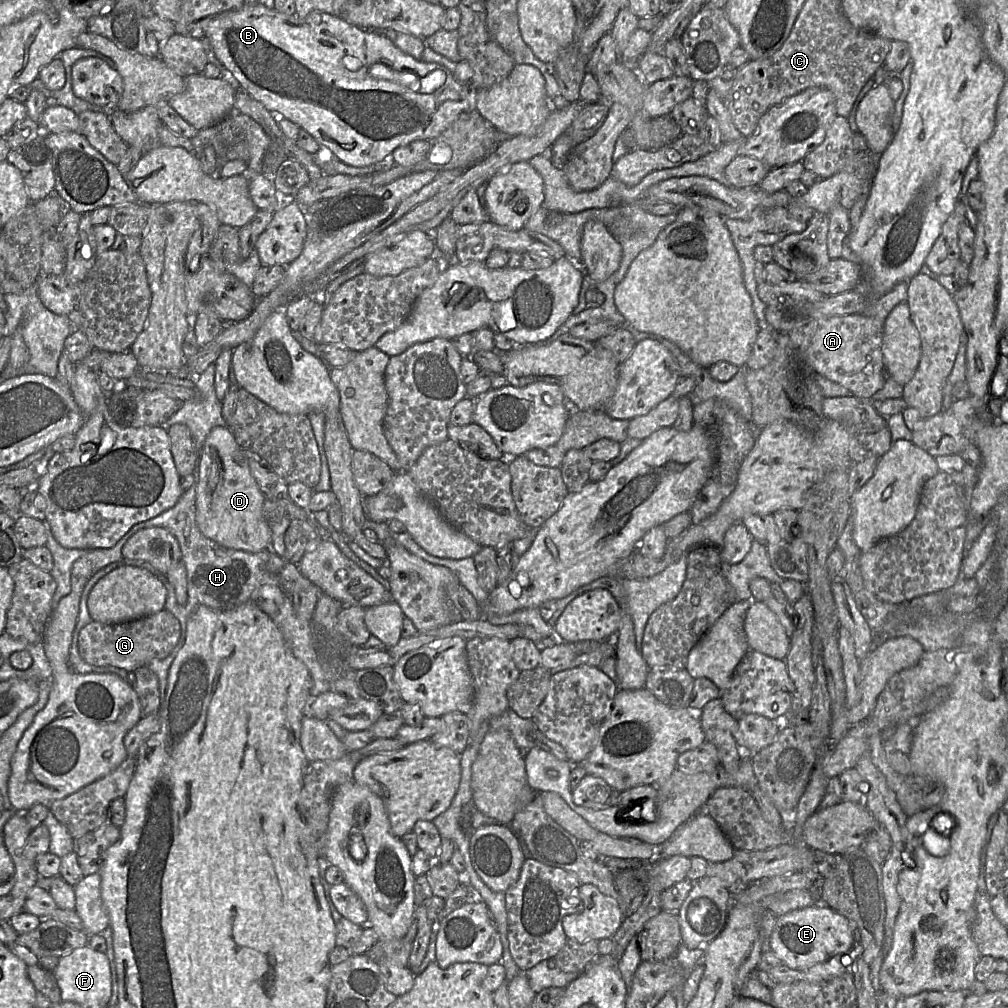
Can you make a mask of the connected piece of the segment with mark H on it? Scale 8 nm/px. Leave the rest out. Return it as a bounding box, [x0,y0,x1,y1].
[137,484,355,697]

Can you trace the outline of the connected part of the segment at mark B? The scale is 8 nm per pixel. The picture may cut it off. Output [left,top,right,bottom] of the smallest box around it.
[205,4,475,167]

